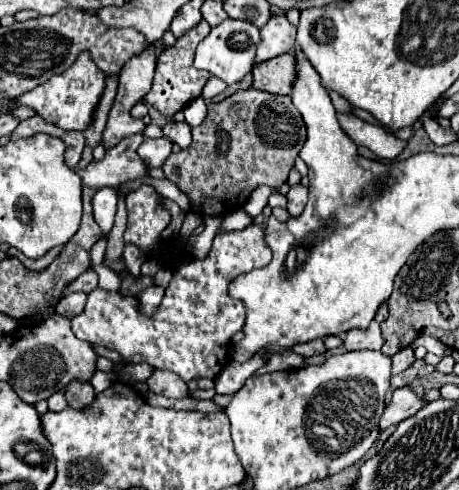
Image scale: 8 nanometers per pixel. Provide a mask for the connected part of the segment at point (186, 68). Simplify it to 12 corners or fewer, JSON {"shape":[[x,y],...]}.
{"shape":[[205,19],[159,53],[151,91],[141,99],[173,117],[197,99],[209,71],[193,67]]}

